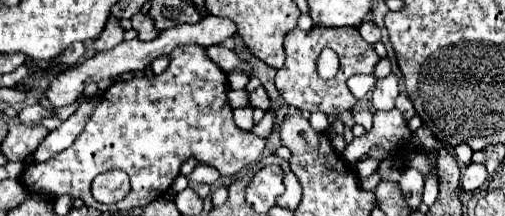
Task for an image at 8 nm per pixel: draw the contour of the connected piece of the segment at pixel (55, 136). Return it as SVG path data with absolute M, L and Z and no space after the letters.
M97 99L83 103L61 127L53 129L53 131L41 141L41 145L37 147L37 151L33 153L33 161L35 161L35 163L45 163L47 159L55 157L57 153L61 153L63 149L67 149L69 145L73 145L75 137L83 131L85 123L87 123L87 119L89 119L89 113L93 113L95 105L97 105Z

